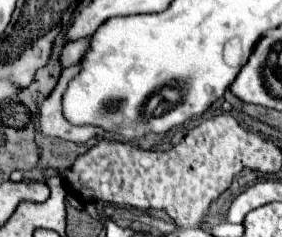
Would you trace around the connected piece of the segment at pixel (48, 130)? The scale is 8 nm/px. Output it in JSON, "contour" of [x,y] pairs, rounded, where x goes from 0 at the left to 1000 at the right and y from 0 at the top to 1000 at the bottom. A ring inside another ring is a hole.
{"contour":[[[287,262],[230,287],[216,329],[209,329],[209,363],[145,439],[145,456],[138,456],[138,515],[145,515],[145,557],[160,574],[252,591],[252,599],[273,599],[273,608],[301,608],[323,582],[372,582],[379,574],[379,549],[365,549],[351,532],[266,532],[266,523],[238,515],[223,473],[216,473],[223,388],[238,380],[245,338],[259,338],[280,312],[280,295],[287,295]]]}

